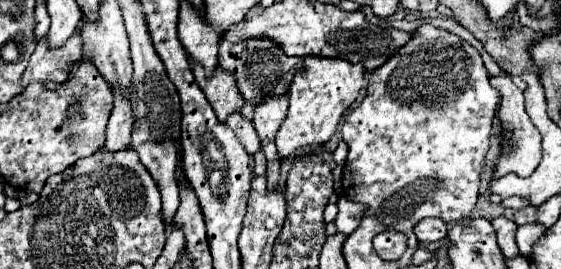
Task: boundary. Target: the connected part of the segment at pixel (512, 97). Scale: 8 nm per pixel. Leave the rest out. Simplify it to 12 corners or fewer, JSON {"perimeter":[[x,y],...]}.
{"perimeter":[[492,77],[502,103],[502,131],[516,149],[500,157],[494,177],[530,175],[542,157],[540,135],[510,77]]}

